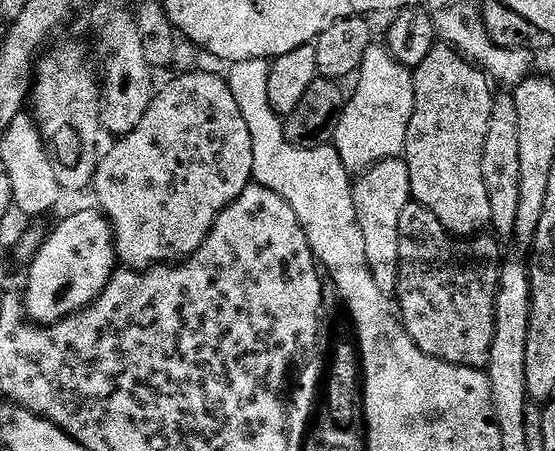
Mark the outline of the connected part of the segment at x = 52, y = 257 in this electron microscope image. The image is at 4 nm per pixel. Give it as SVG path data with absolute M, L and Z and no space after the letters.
M98 209L75 211L72 215L65 216L55 228L50 228L40 251L26 268L27 288L21 291L26 318L36 325L46 325L61 321L70 315L76 315L102 293L116 270L115 234L107 216Z

